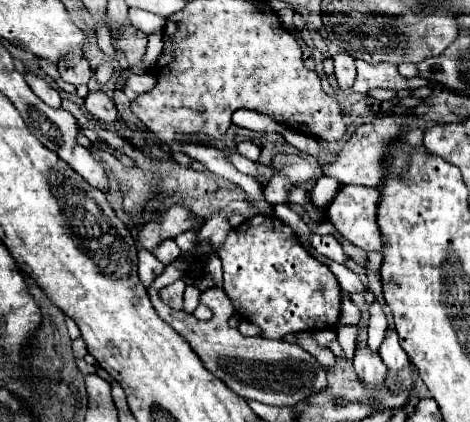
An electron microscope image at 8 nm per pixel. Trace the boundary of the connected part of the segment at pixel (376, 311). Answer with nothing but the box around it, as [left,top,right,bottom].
[369,301,387,351]

